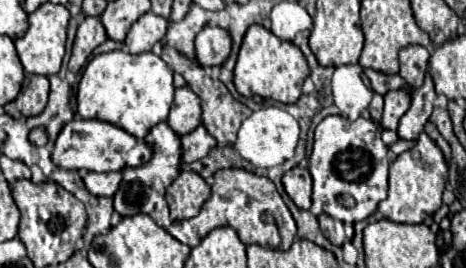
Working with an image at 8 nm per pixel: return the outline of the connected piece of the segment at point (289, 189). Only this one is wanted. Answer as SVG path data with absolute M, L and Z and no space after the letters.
M294 167L292 171L288 171L282 177L282 185L284 185L288 197L296 203L296 207L310 209L310 205L312 205L312 201L310 201L310 195L312 195L312 177L310 177L308 169Z

